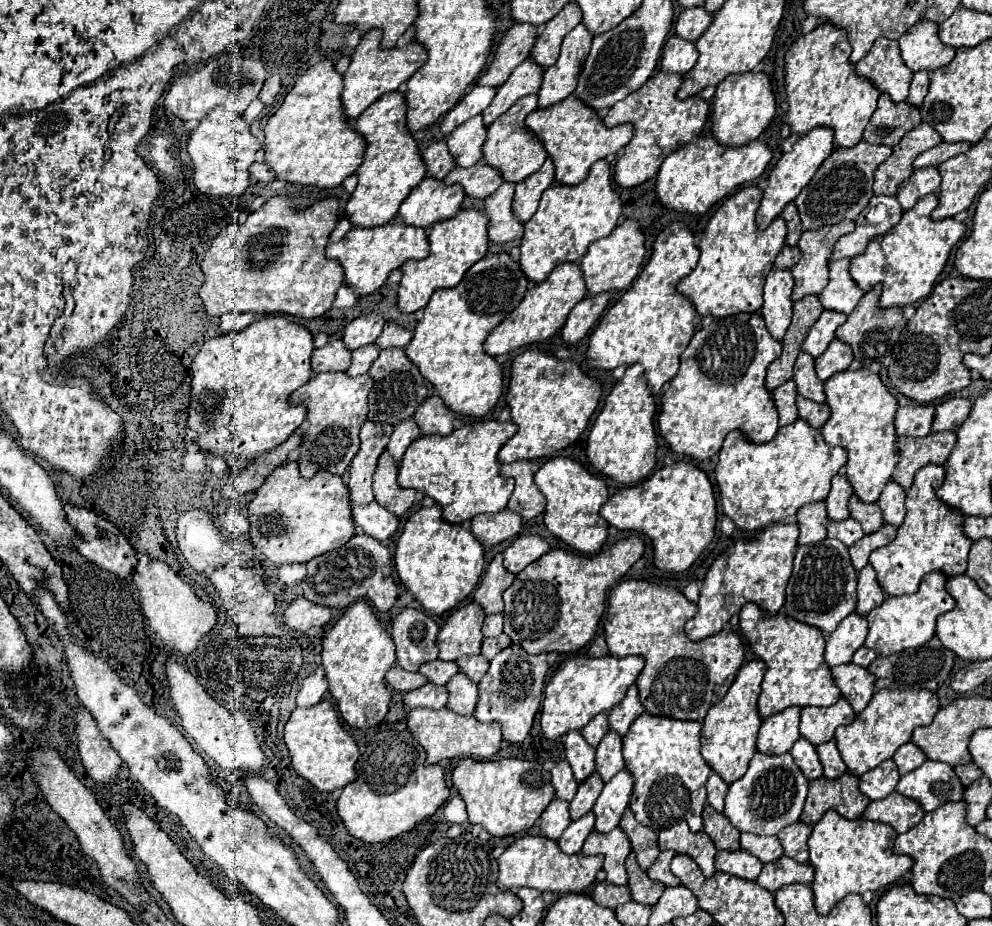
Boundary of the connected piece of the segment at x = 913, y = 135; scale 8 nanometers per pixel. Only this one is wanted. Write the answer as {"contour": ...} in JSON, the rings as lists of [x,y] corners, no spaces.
{"contour":[[[920,123],[912,131],[908,131],[892,149],[890,159],[876,169],[874,195],[896,195],[900,183],[914,173],[914,159],[940,141],[940,133],[936,133],[936,129],[932,129],[928,123]]]}

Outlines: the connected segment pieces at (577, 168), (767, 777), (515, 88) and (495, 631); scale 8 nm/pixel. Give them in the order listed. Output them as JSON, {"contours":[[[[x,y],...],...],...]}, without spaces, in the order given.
{"contours":[[[[568,95],[564,101],[548,109],[532,111],[526,117],[526,127],[532,129],[544,141],[548,155],[556,163],[556,181],[564,185],[582,183],[590,173],[590,167],[598,159],[618,153],[628,143],[628,139],[632,139],[632,123],[606,127],[602,117],[584,101],[576,99],[576,95]]],[[[756,753],[744,777],[730,785],[724,815],[740,831],[750,831],[756,835],[778,835],[786,825],[796,823],[800,819],[808,795],[808,785],[810,781],[804,777],[790,753]]],[[[528,57],[524,63],[520,63],[514,73],[508,77],[506,83],[498,87],[498,93],[488,109],[484,109],[484,121],[490,125],[494,119],[498,119],[502,113],[506,113],[520,97],[538,93],[540,83],[544,77],[544,67],[540,67],[532,57]]],[[[494,613],[484,619],[482,631],[486,637],[496,637],[502,633],[502,627],[504,627],[504,613]]]]}

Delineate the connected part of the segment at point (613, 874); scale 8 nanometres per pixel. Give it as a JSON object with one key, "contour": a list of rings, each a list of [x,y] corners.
{"contour":[[[616,827],[610,833],[592,831],[588,835],[584,847],[582,847],[584,855],[596,855],[596,853],[604,855],[604,871],[608,873],[606,881],[610,881],[614,885],[626,885],[628,883],[624,859],[628,857],[630,851],[632,851],[630,841],[620,827]]]}

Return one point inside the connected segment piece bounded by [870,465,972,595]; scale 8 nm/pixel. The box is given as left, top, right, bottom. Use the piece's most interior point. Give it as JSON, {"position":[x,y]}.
{"position":[932,538]}

